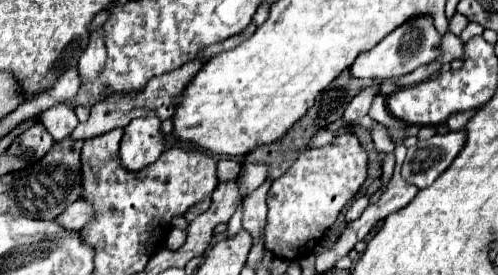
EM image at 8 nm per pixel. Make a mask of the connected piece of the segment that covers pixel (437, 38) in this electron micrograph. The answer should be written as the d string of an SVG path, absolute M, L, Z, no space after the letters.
M415 16L403 22L399 28L395 28L375 48L359 54L351 66L351 74L355 78L377 78L377 80L403 76L423 64L433 62L439 56L439 42L441 42L441 34L437 34L431 16Z

